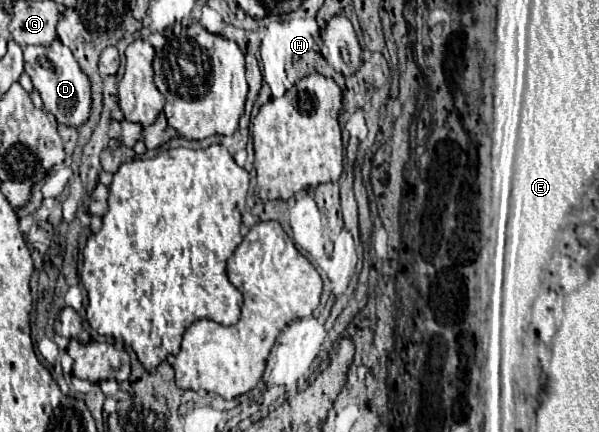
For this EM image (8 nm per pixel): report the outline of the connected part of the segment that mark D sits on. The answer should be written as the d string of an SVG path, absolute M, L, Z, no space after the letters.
M58 39L52 45L28 45L24 49L24 71L32 77L34 89L40 93L44 109L56 117L58 123L68 127L80 127L88 121L92 111L92 91L90 79L80 69L72 51L64 47Z

